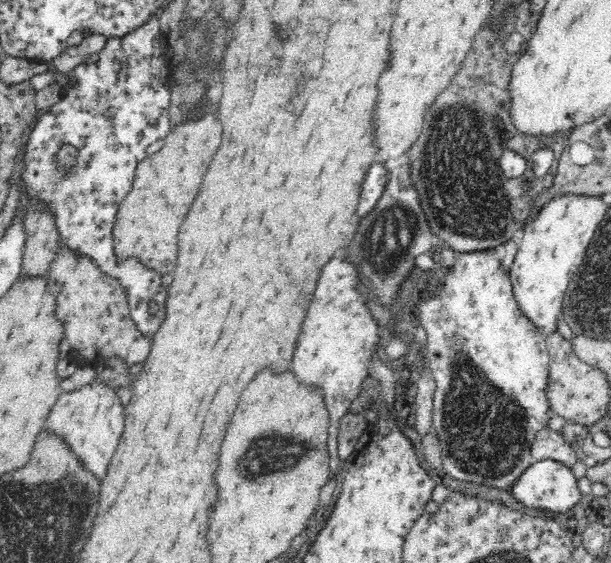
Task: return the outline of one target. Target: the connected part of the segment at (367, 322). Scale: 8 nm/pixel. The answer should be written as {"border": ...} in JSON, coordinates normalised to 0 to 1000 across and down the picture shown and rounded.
{"border":[[[543,460],[543,464],[537,464],[530,471],[530,478],[527,478],[527,485],[524,485],[524,492],[517,499],[517,513],[511,520],[511,538],[507,538],[504,556],[498,563],[498,577],[491,584],[491,595],[488,595],[488,606],[484,606],[484,623],[481,623],[481,634],[478,634],[481,670],[491,680],[504,684],[507,693],[524,696],[524,707],[527,707],[530,721],[537,726],[540,751],[535,790],[540,805],[540,847],[548,845],[553,838],[555,805],[552,776],[555,774],[558,744],[563,737],[570,735],[570,716],[589,694],[589,684],[596,666],[599,666],[607,629],[610,627],[610,615],[622,600],[620,591],[625,586],[599,545],[596,538],[597,528],[589,528],[579,517],[579,506],[583,506],[583,478],[576,471],[570,471],[560,460]]]}

